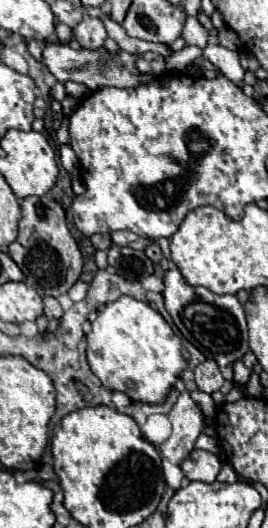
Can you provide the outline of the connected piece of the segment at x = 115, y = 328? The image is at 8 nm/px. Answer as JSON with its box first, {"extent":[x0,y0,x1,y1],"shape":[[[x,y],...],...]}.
{"extent":[86,296,188,404],"shape":[[[120,296],[118,300],[106,304],[96,320],[90,324],[90,334],[86,336],[88,348],[88,364],[90,370],[98,376],[104,388],[108,390],[120,390],[134,402],[146,402],[146,404],[160,404],[166,400],[168,392],[172,390],[174,382],[180,378],[182,370],[188,366],[188,352],[182,348],[180,338],[174,334],[170,324],[146,302],[140,302],[132,296]]]}

